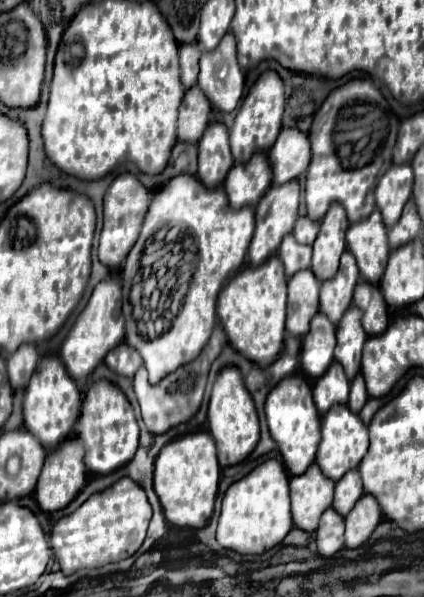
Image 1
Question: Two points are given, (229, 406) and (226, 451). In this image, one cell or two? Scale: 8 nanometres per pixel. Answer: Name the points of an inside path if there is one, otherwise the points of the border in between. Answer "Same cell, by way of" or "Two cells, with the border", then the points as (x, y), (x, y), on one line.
Same cell, by way of (222, 437)

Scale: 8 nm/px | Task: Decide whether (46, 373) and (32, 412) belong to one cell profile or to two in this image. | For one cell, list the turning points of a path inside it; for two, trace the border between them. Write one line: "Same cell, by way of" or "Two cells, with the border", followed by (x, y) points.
Same cell, by way of (42, 383), (40, 406)

